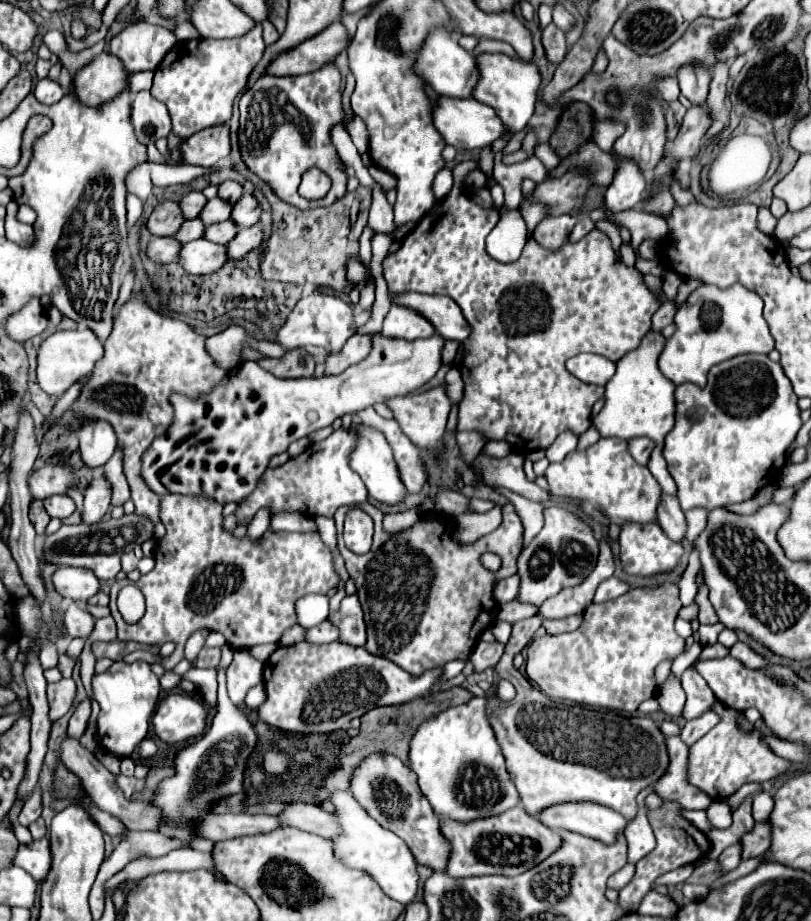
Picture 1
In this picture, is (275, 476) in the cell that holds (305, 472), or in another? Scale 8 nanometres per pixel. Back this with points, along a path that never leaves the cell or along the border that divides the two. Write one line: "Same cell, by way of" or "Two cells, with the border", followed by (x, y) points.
Same cell, by way of (290, 476)

